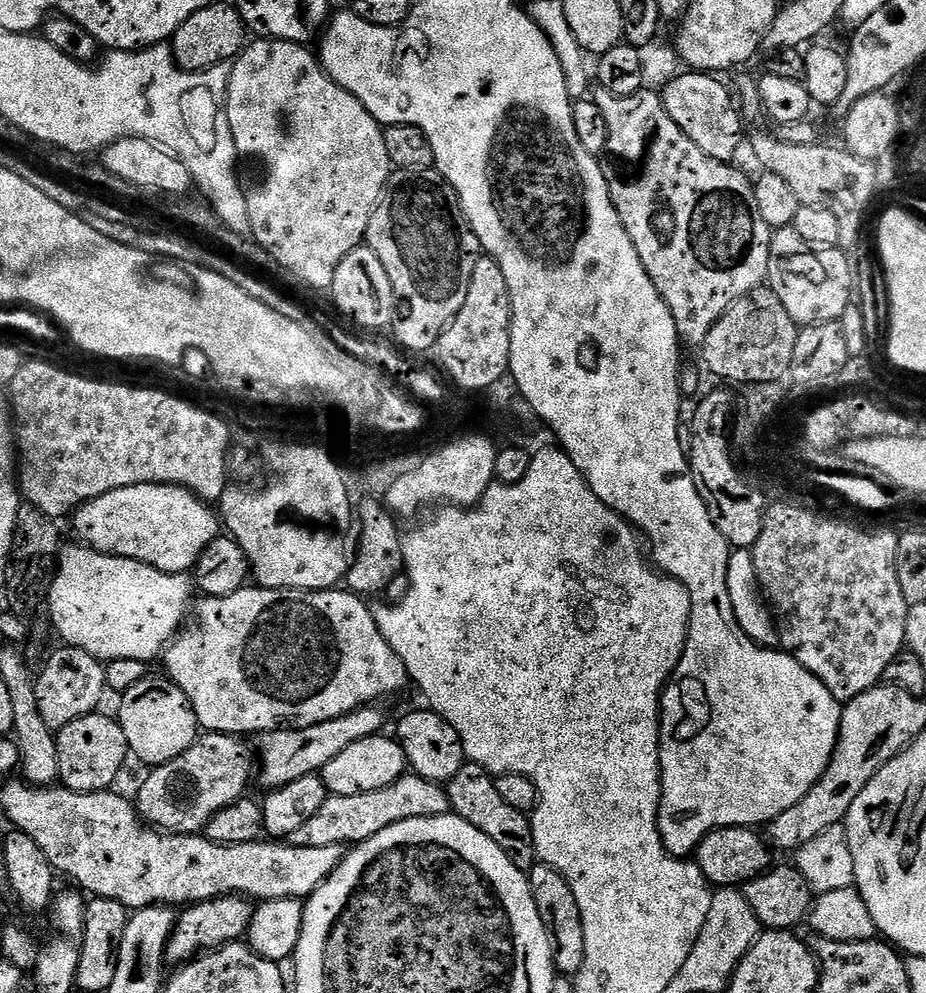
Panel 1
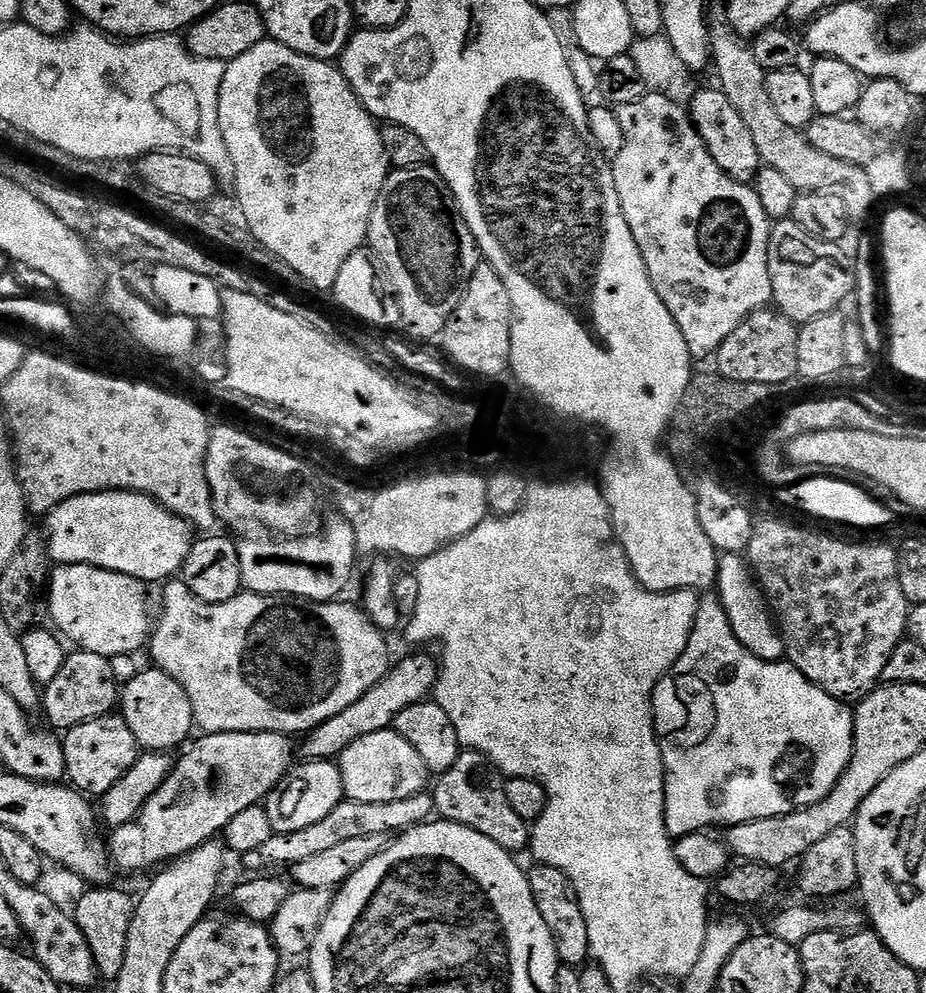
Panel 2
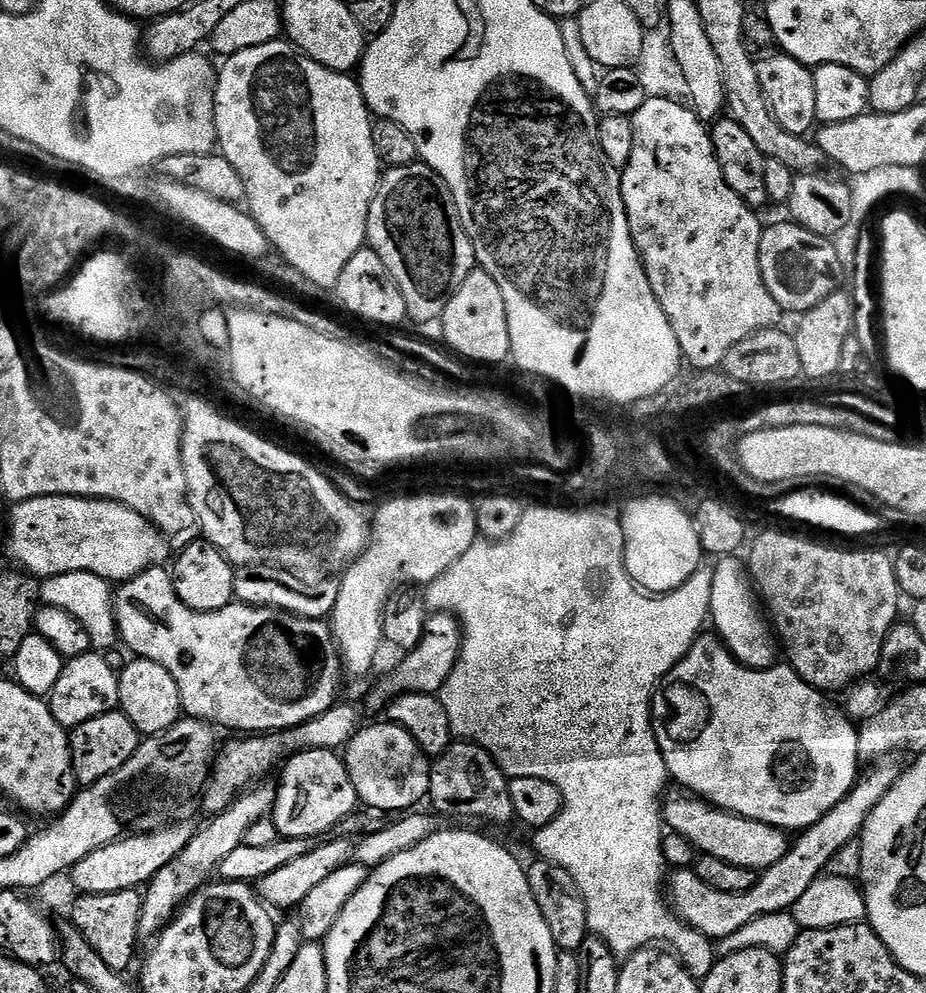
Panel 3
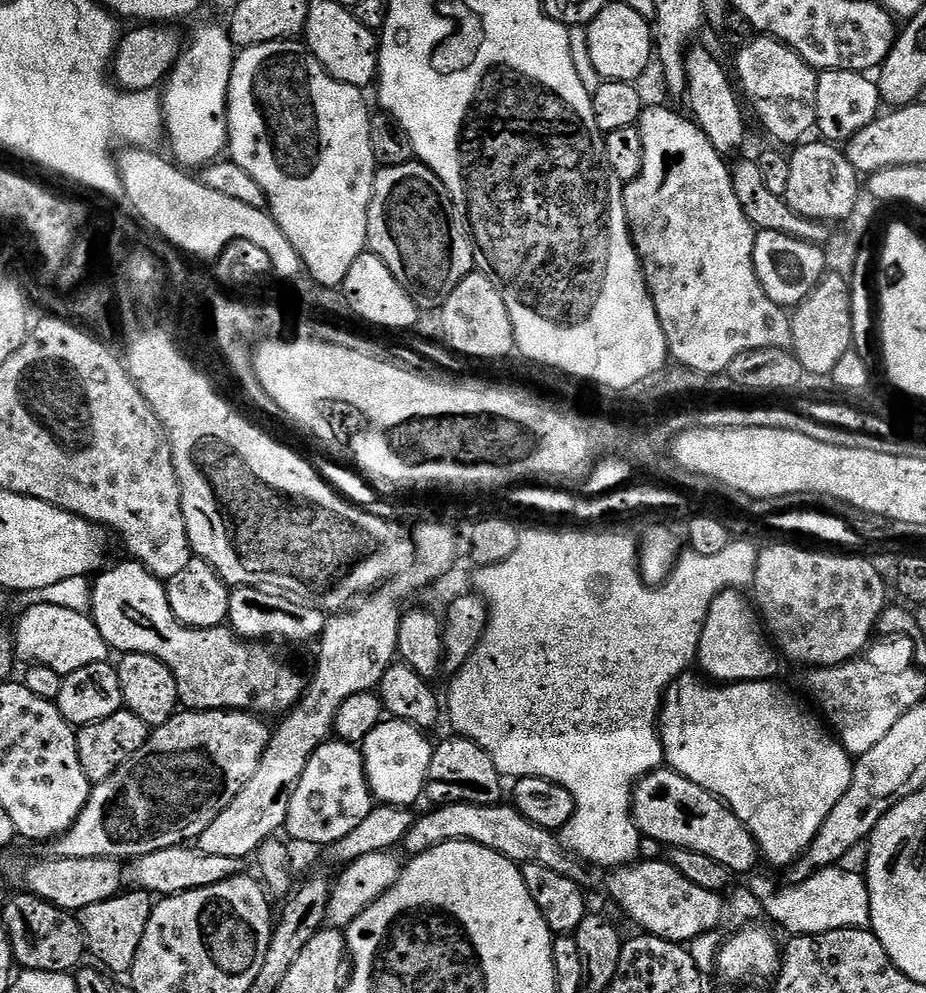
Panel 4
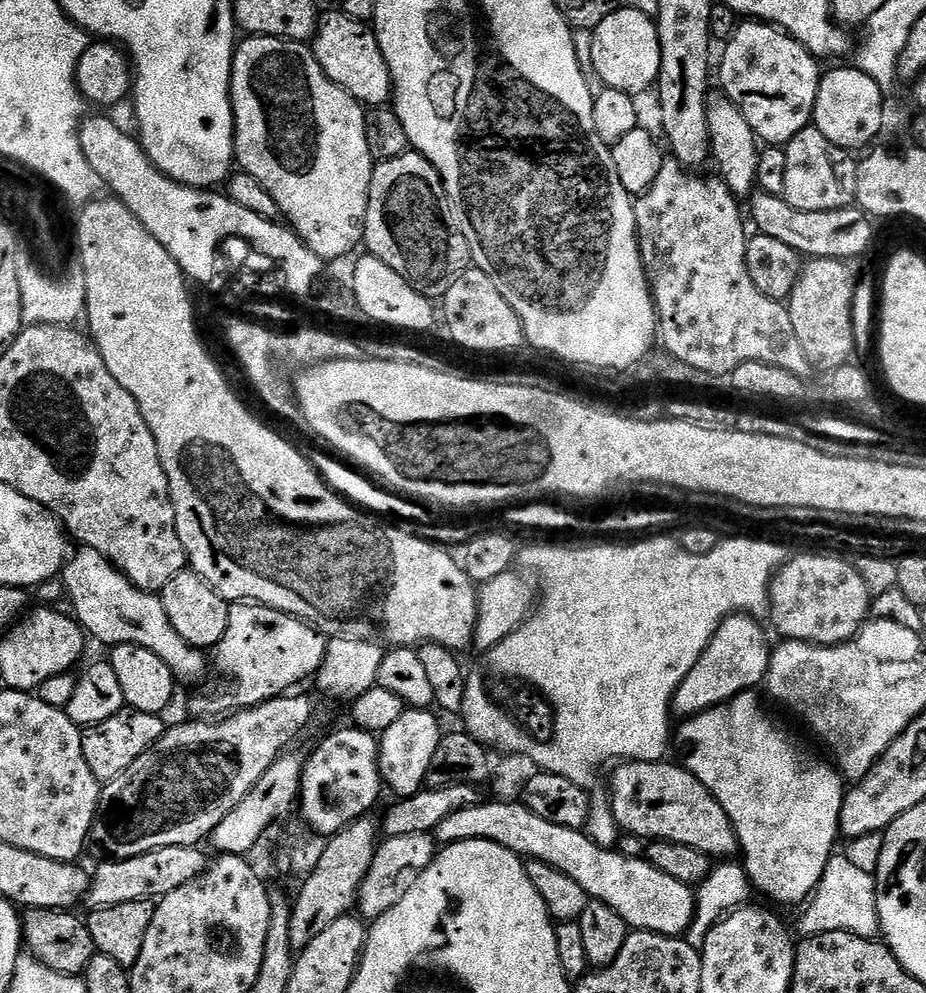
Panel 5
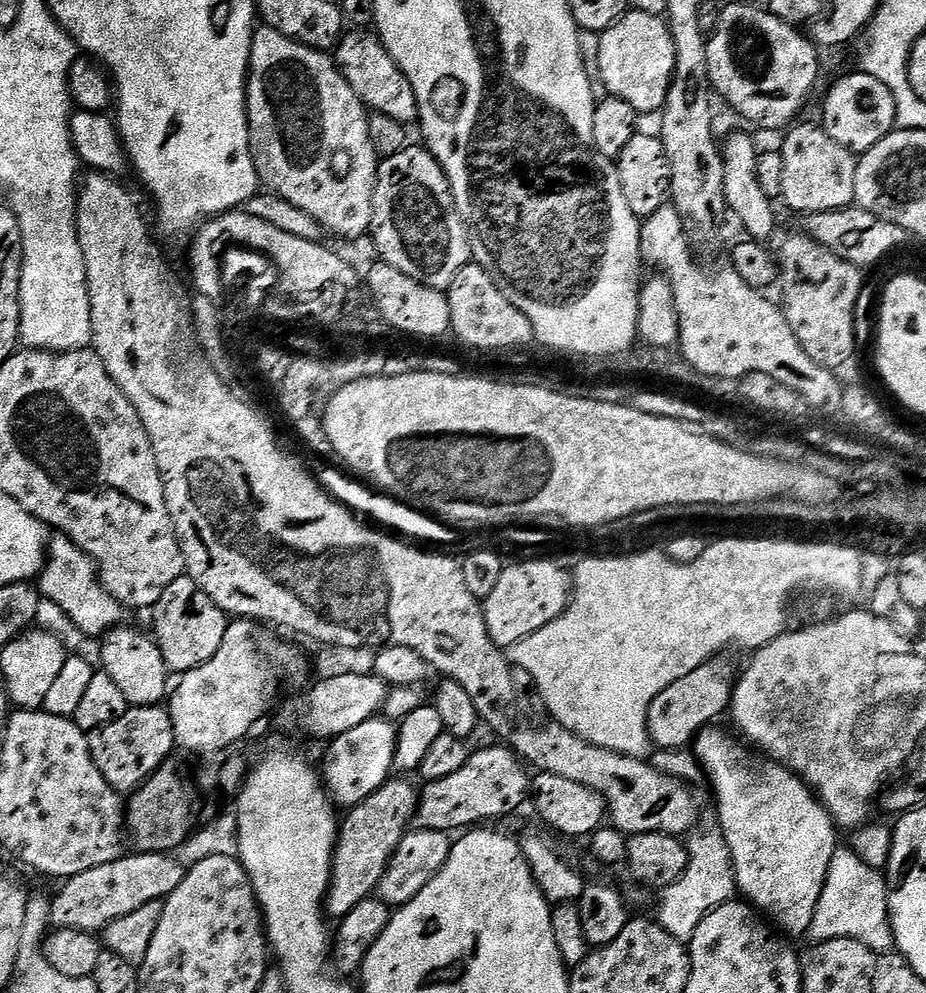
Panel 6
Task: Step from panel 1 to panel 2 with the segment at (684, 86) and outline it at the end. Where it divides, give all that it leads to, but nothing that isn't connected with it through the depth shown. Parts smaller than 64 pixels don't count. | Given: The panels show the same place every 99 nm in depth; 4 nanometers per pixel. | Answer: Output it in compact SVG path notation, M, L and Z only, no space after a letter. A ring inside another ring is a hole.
M711 87L702 89L693 98L692 108L690 107L692 124L702 138L710 158L714 158L718 166L722 166L724 173L739 184L752 184L762 167L760 155L754 147L754 138L750 134L750 129L743 124L738 110L734 110L730 98L726 98L726 94L721 92L719 87Z

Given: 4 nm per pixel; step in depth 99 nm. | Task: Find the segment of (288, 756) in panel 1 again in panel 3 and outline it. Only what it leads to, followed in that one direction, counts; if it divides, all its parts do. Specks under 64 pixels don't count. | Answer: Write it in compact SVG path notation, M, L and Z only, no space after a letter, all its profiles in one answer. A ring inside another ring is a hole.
M436 612L429 615L428 627L422 642L410 652L403 653L400 665L373 690L368 696L368 708L372 712L387 709L388 705L405 692L418 694L438 694L450 678L454 666L460 660L460 647L464 641L464 630L460 626L460 619L450 612Z

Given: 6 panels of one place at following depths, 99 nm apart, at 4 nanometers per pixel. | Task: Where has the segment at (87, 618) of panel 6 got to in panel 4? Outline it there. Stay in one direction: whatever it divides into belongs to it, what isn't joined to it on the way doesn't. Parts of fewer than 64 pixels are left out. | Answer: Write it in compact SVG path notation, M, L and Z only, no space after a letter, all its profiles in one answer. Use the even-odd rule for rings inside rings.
M124 558L121 564L105 567L95 577L92 584L92 607L90 615L102 638L112 650L120 654L137 652L158 658L176 679L180 704L193 712L209 710L231 710L233 712L251 712L261 717L279 717L296 707L297 702L307 691L309 681L288 660L283 660L278 653L272 652L273 645L268 642L245 640L231 627L191 628L186 626L170 610L170 598L165 581L153 572L136 563L131 558Z

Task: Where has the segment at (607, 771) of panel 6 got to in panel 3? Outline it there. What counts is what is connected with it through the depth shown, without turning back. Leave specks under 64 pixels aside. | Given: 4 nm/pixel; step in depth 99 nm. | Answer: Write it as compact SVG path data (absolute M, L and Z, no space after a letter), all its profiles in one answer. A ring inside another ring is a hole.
M680 790L670 796L662 804L663 823L669 833L676 833L688 840L697 853L730 862L730 866L742 866L742 870L757 874L774 866L774 862L782 862L782 858L786 858L790 836L784 829L775 828L766 822L735 816L733 812L714 808L708 801Z

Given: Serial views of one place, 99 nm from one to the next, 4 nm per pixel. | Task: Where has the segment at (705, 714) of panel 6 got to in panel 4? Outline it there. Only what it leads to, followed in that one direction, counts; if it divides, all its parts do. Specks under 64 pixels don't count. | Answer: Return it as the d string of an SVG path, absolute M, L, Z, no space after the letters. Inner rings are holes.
M740 590L720 592L708 611L704 629L700 635L698 664L701 664L703 675L722 684L741 684L747 680L772 680L776 672L777 649L754 607L753 601L744 597Z

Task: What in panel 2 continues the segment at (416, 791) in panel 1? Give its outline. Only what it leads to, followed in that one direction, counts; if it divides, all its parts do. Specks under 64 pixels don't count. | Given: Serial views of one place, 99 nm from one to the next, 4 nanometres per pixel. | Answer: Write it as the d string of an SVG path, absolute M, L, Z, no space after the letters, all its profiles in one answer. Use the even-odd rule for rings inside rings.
M427 791L419 792L398 802L354 802L345 798L326 814L326 818L314 822L314 826L305 826L303 830L294 830L294 834L274 834L258 850L243 853L242 860L249 873L260 874L268 870L287 869L293 864L304 862L314 854L322 854L333 846L346 842L346 838L370 838L370 834L399 834L419 824L429 823L433 819L436 807L434 798Z

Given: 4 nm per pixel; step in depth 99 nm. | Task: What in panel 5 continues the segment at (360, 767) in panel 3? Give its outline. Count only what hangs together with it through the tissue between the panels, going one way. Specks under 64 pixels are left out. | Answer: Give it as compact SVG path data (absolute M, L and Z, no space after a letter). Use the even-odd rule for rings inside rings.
M408 708L398 718L398 722L390 725L390 730L379 733L380 746L380 779L397 797L403 798L418 794L424 787L426 770L430 770L430 762L434 758L434 750L438 750L442 729L436 721L437 713L422 708Z

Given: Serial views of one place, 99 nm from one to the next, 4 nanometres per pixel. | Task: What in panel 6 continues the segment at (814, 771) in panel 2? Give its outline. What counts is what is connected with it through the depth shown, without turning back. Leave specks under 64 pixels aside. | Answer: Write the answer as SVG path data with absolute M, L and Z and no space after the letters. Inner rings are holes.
M709 726L696 737L694 741L694 755L699 761L700 767L703 769L703 775L706 777L706 780L712 783L712 788L716 791L716 806L720 814L718 827L720 831L724 833L726 846L729 847L730 854L732 855L733 870L736 873L736 887L739 895L743 897L747 903L751 904L753 908L766 914L767 919L771 921L781 933L787 934L789 937L800 935L803 937L810 930L810 922L814 922L814 910L818 906L818 898L824 889L824 883L826 882L828 871L830 870L830 862L834 858L838 847L838 841L836 841L838 829L836 825L832 823L832 816L826 811L824 805L820 803L815 792L805 784L800 776L797 776L795 772L791 772L785 764L780 764L777 760L753 750L743 739L737 738L735 735L732 737L730 733L723 732L722 729L716 727L720 726Z

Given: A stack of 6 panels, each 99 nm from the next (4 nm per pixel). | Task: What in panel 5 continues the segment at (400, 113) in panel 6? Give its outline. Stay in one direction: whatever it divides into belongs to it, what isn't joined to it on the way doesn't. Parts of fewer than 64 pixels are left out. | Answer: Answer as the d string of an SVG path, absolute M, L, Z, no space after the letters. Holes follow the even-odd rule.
M347 11L323 17L314 41L314 51L324 72L339 88L346 90L361 106L384 106L393 99L392 71L388 69L375 31L365 21L355 20Z

